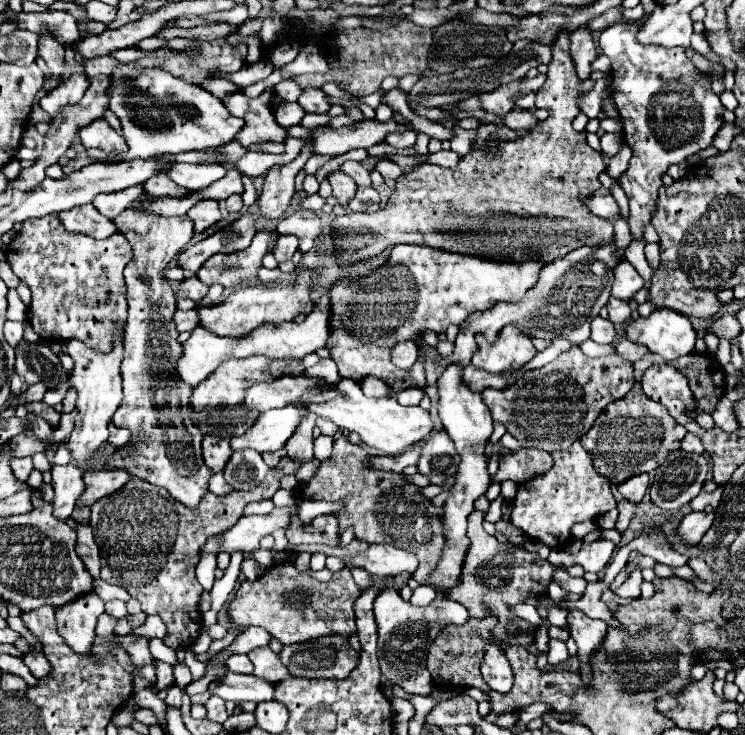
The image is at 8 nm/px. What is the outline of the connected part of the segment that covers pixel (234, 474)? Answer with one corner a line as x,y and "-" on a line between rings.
239,450
229,458
223,476
233,490
253,490
265,480
269,470
259,452

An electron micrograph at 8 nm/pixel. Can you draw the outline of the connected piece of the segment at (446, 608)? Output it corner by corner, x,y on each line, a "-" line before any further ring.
383,588
383,592
377,594
375,598
375,620
379,628
379,662
381,662
381,672
387,680
399,684
405,692
413,694
431,694
433,684
431,676
425,668
425,662
417,658
417,650
427,652
431,640
435,640
441,630
451,624
463,624
469,618
467,610
449,598
435,598
431,606
419,608
413,606
411,602
405,602
395,588

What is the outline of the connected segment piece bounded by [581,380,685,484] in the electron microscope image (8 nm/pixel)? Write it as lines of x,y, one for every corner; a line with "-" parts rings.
639,380
635,382
635,388
629,392
629,396
633,396
633,402
625,398
621,402
609,404
595,420
591,430
581,436
583,448
587,448
595,460
595,468
615,484
635,474
659,468
667,460
667,454
679,448
679,440
685,436
685,428
667,416
667,408
643,394

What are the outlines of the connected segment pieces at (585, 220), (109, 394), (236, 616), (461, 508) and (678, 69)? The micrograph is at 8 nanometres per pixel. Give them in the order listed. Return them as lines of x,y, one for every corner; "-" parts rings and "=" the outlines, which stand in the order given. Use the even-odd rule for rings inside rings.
567,30
559,32
551,46
553,60
547,70
547,80
537,92
535,100
537,108
547,108
551,112
545,122
541,122
527,136
521,136
517,140
497,140
497,136
491,136
489,146
497,148
497,152
473,150
473,154
461,158
455,168
423,164
409,174
401,174
385,208
377,210
375,214
353,212
333,220
331,230
335,232
335,248
339,258
345,262
367,260
395,244
415,242
421,246
431,246
467,256
479,256
487,260
525,262
541,258
545,264
549,264
557,258
563,258
575,248
599,246
611,240
613,224
607,224
607,220
599,220
597,216
591,216
581,204
583,196
589,196
601,186
597,176
605,170
605,162
601,152
593,150
585,142
585,134
579,134
571,126
573,118
579,114
577,96
592,90
594,81
579,80
569,46
571,46
569,32
=
113,322
113,330
115,330
115,340
113,340
113,348
111,352
103,354
97,352
95,348
87,347
83,342
77,339
71,339
67,342
67,354
73,358
75,366
73,372
66,382
60,382
55,389
46,391
43,402
54,407
61,403
69,388
77,388
79,398
77,398
77,410
79,414
75,416
75,428
71,432
69,438
69,448
71,448
71,456
73,460
83,466
93,452
97,452
101,448
103,442
107,442
109,438
109,430
107,424
111,422
111,416
115,414
115,410
119,408
121,400
123,400
123,388
121,388
121,360
123,360
123,336
125,336
125,328
119,322
=
277,562
257,580
245,580
239,584
237,594
229,604
229,620
239,628
259,626
281,644
295,644
313,640
315,636
355,632
353,602
359,594
361,590
353,582
349,568
335,572
331,582
323,584
309,574
297,572
293,562
=
449,364
441,378
437,380
437,390
439,390
439,416
443,422
443,428
455,442
455,448
461,456
461,464
457,468
457,480
455,486
451,488
451,496
445,502
445,534
447,534
447,544
443,558
439,560
437,572
431,576
431,582
437,584
441,590
447,590
457,584
463,556
467,552
467,516
473,512
473,502
483,496
489,488
491,476
487,472
487,462
485,462
485,444
489,442
489,436
493,432
493,418
483,402
479,392
473,392
465,380
463,380
463,366
461,364
=
619,22
605,28
599,46
611,58
611,94
623,122
623,138
633,150
629,168
619,184
629,198
629,228
633,238
641,238
643,226
651,220
657,192
663,186
661,176
671,164
681,164
689,156
711,146
717,130
723,126
725,106
685,56
685,48
665,48
641,44
637,34
643,22

